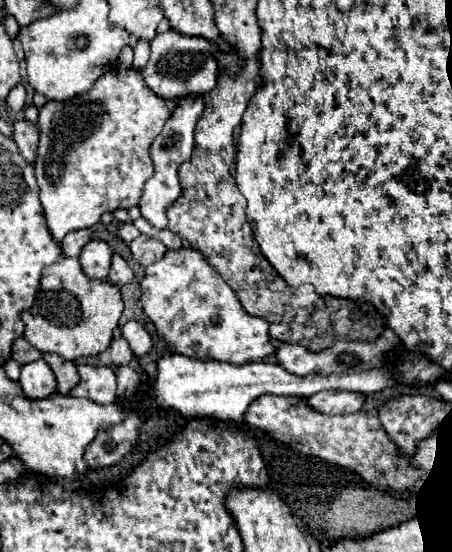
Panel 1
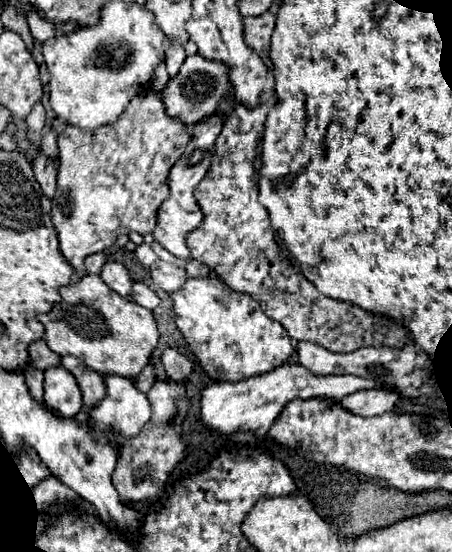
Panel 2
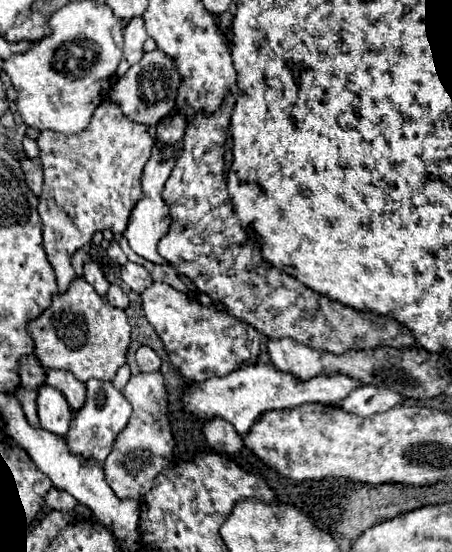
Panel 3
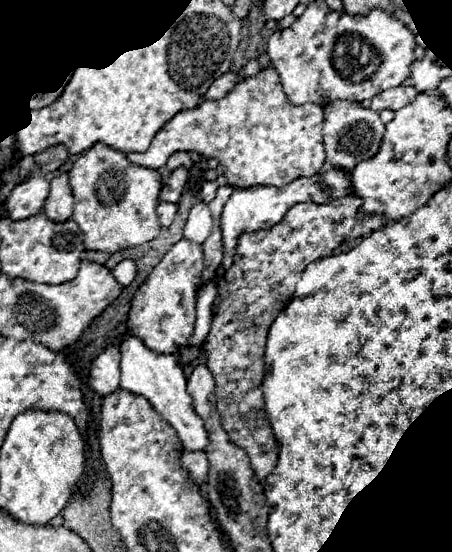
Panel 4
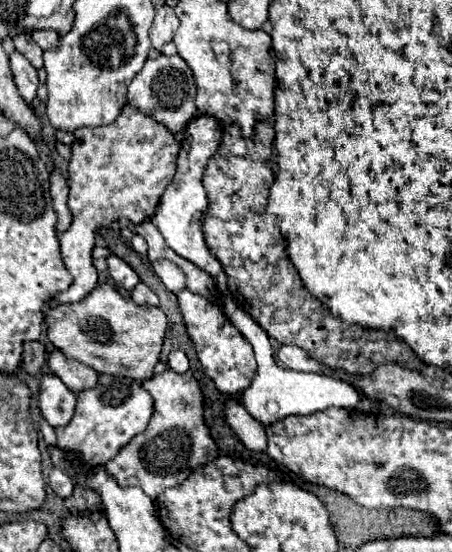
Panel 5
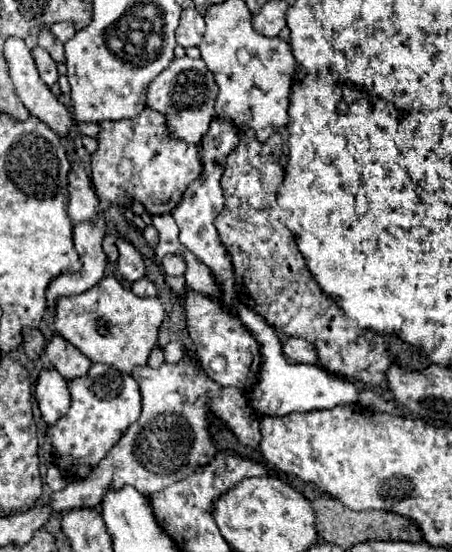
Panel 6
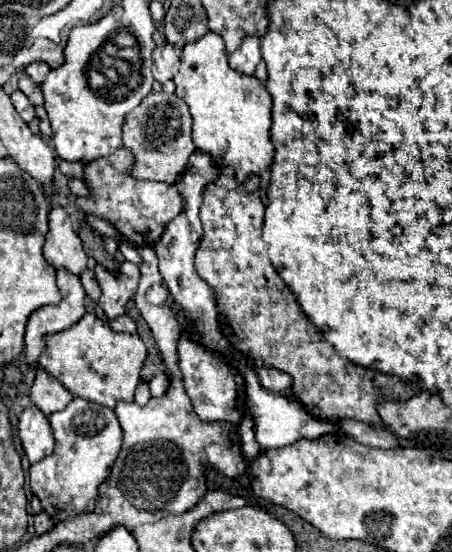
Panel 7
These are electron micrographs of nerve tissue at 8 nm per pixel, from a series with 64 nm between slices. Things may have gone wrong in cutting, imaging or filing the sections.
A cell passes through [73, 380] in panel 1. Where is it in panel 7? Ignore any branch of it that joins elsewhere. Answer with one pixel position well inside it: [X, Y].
[51, 397]

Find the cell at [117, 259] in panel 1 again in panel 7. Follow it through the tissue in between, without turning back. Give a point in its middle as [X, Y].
[124, 324]

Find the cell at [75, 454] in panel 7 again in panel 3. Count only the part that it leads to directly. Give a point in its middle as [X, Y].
[106, 413]

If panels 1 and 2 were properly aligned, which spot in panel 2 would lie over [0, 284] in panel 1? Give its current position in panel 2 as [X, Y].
[16, 295]

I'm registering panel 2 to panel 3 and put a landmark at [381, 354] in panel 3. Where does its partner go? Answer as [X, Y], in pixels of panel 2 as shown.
[386, 354]

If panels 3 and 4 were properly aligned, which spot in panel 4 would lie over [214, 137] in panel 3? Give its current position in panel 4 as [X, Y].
[351, 223]

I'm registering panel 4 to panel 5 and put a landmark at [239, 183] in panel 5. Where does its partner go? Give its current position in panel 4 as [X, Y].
[311, 235]

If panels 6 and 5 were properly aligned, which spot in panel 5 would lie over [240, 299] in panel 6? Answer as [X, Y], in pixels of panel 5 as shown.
[235, 306]

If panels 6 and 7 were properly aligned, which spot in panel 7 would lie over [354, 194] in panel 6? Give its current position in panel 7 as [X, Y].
[334, 224]

